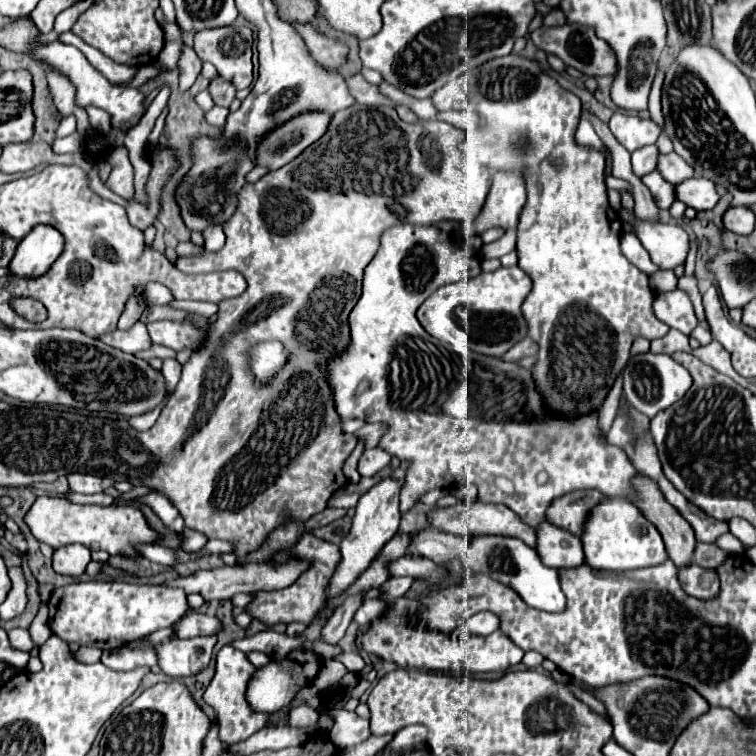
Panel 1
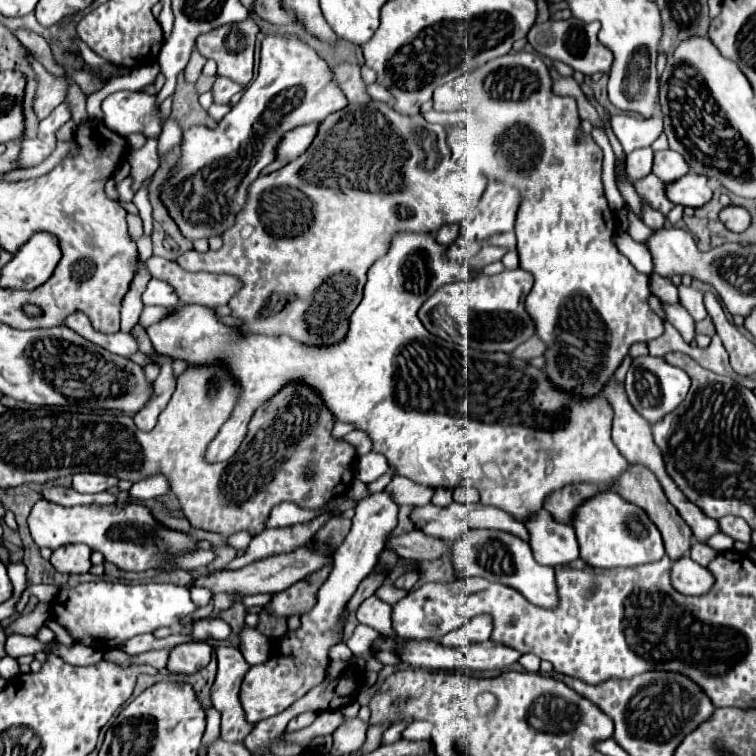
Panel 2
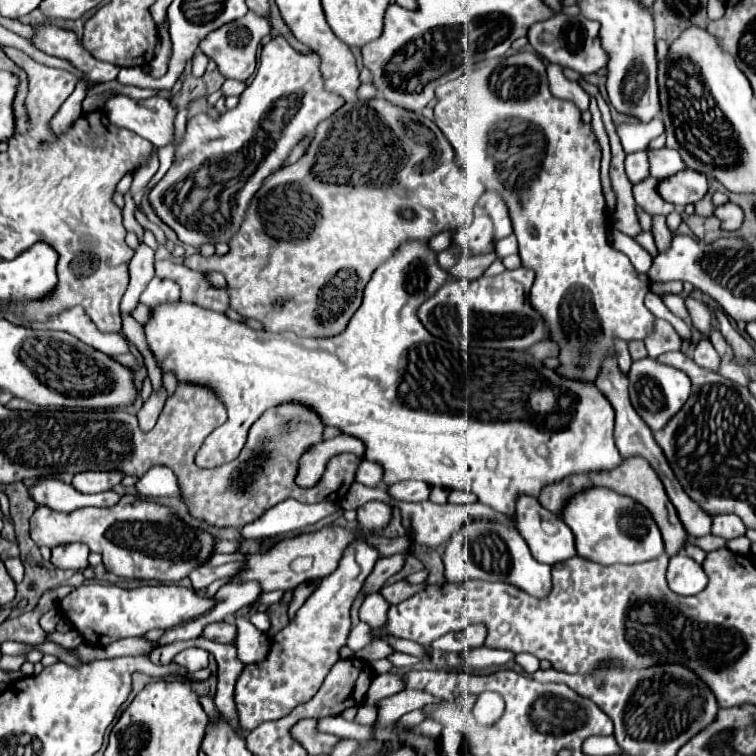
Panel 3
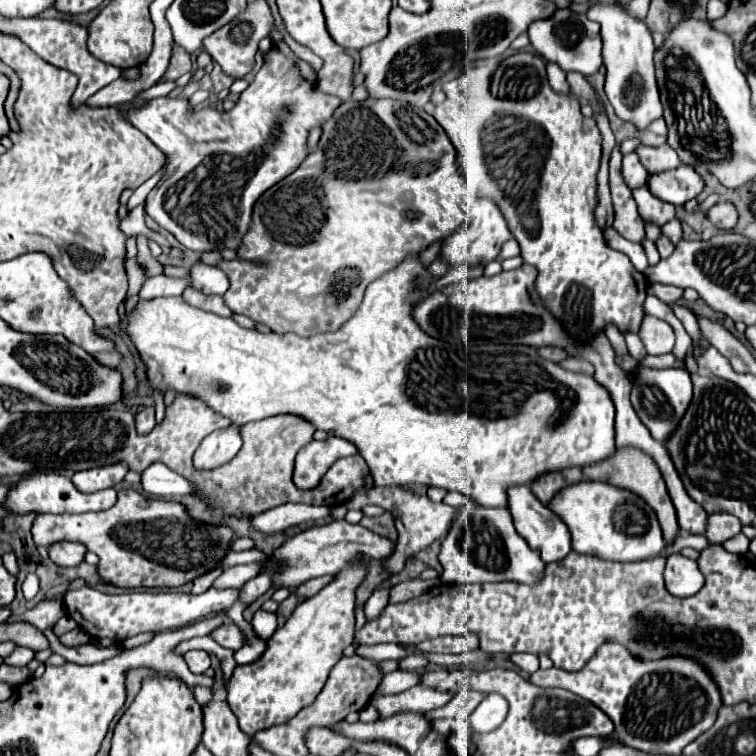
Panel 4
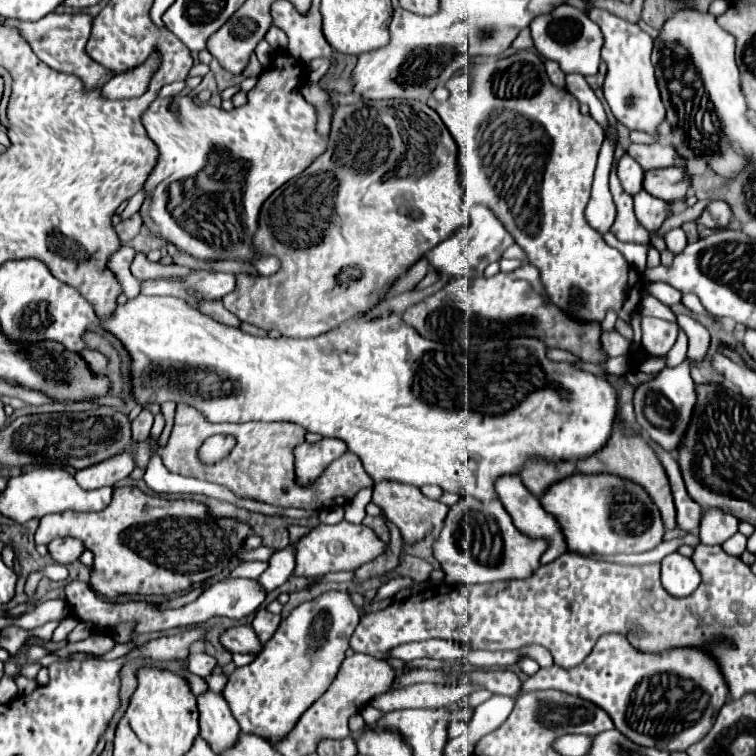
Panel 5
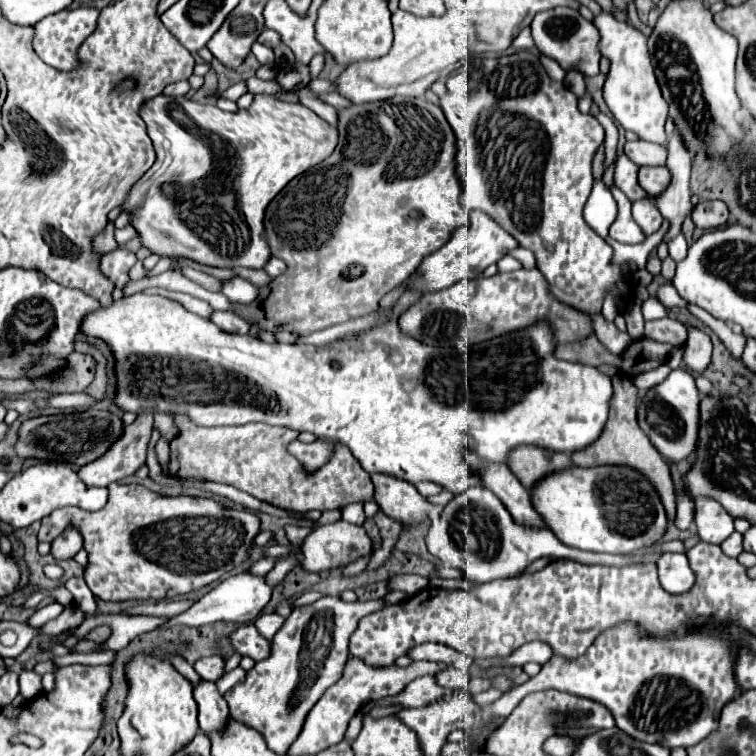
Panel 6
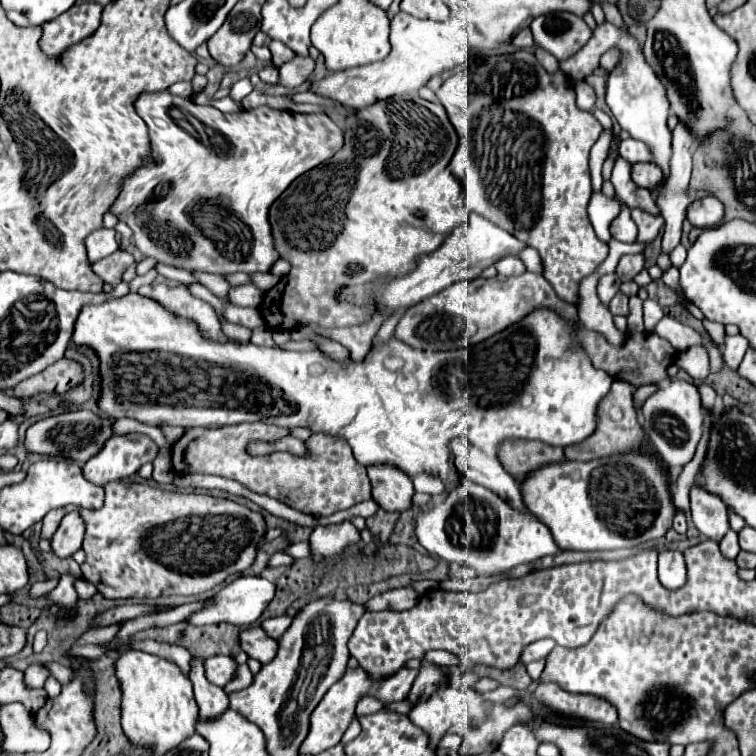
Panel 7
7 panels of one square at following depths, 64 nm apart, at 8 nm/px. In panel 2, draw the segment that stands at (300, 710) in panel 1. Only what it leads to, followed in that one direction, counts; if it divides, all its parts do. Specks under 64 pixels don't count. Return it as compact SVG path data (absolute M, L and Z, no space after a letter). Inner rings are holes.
M304 712L304 714L300 714L300 716L296 716L290 724L288 724L288 732L294 732L294 730L302 730L302 728L306 728L306 726L310 726L312 722L314 722L314 718L316 718L316 714L312 714L312 712Z

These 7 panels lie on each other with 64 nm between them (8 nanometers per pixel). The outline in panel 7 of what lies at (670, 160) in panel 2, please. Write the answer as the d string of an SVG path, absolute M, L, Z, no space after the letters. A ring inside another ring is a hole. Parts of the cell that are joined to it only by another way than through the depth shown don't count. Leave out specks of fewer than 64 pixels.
M628 138L628 140L622 140L620 142L620 156L624 160L628 160L630 164L634 162L650 162L652 160L652 154L648 150L648 146L640 140L634 140L634 138Z

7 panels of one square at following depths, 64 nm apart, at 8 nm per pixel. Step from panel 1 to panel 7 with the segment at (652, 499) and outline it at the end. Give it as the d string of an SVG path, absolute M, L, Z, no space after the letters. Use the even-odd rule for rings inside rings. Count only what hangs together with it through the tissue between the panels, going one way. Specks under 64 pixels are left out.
M614 380L610 394L606 394L606 398L602 400L602 406L598 406L598 428L594 430L594 434L582 442L578 442L576 446L568 446L566 450L566 458L570 460L594 460L594 458L602 458L602 456L612 456L612 454L622 454L622 452L630 452L636 450L640 446L640 442L644 442L644 430L638 424L638 414L634 412L634 402L632 402L632 394L634 394L634 386Z

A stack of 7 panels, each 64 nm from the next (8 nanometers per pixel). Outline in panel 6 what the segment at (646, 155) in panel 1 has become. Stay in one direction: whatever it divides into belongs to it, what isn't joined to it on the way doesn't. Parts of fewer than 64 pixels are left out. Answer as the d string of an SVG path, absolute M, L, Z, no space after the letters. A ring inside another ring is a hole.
M620 154L614 168L614 184L628 196L630 202L636 202L638 198L646 198L646 192L640 188L636 174L638 174L638 166L630 158L626 158L626 154Z

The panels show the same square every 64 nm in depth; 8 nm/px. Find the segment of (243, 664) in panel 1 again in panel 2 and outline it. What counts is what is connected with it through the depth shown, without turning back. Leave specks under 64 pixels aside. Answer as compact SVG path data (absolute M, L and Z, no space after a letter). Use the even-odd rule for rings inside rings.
M216 644L214 652L218 658L218 676L212 686L212 704L222 714L222 738L228 742L242 742L254 728L254 724L246 722L238 700L242 678L250 666L236 646Z

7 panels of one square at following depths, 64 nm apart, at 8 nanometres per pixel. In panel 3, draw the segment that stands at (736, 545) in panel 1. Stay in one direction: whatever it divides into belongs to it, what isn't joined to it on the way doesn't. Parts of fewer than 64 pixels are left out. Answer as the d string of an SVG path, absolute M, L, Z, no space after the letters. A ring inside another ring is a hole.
M708 534L708 536L704 536L704 538L696 538L696 540L688 538L688 540L686 540L686 544L694 544L694 546L698 546L698 548L702 548L702 550L710 552L710 550L724 548L724 546L726 546L726 540L716 538L716 536L710 536L710 534Z

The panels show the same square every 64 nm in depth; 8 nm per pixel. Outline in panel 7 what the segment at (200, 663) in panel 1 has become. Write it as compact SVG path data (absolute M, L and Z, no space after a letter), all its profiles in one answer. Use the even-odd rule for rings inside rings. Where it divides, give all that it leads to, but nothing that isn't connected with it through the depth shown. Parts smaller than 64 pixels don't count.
M224 654L206 658L204 666L206 666L206 678L220 688L224 688L230 680L234 680L236 668L238 668L236 660L232 656L224 656Z

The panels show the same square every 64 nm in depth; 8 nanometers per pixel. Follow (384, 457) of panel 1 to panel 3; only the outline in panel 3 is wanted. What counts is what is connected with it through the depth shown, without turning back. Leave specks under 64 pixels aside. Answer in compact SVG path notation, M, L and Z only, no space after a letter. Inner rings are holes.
M362 460L360 468L358 468L358 474L356 474L356 480L360 484L366 484L366 486L378 486L382 478L382 470L378 464L374 462L368 462L368 460Z

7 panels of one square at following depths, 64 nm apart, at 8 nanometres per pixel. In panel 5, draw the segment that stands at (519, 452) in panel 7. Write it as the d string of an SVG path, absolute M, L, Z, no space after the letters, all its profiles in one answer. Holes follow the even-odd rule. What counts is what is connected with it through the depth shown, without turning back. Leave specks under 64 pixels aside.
M530 462L530 466L522 470L520 478L534 496L542 496L548 486L574 474L574 466L574 462Z

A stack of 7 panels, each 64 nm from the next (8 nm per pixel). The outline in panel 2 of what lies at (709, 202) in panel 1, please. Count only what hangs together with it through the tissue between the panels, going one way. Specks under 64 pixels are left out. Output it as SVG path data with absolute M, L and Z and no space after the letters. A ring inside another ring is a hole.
M686 174L686 178L678 178L678 182L666 184L666 196L680 206L698 208L712 198L712 190L708 186L706 176Z

